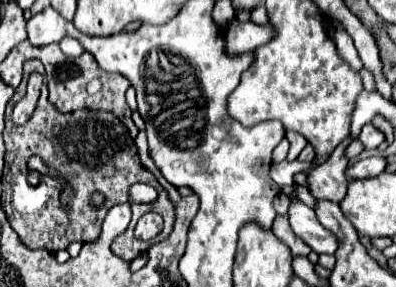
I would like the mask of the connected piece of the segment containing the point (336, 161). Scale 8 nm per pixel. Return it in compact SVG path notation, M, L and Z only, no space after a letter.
M345 139L331 155L325 163L317 165L315 169L311 169L311 173L307 175L307 185L309 191L315 199L331 199L335 203L339 203L339 199L345 195L347 191L347 177L345 177L345 167L347 167L347 157L343 155L345 147L351 143L351 139Z

